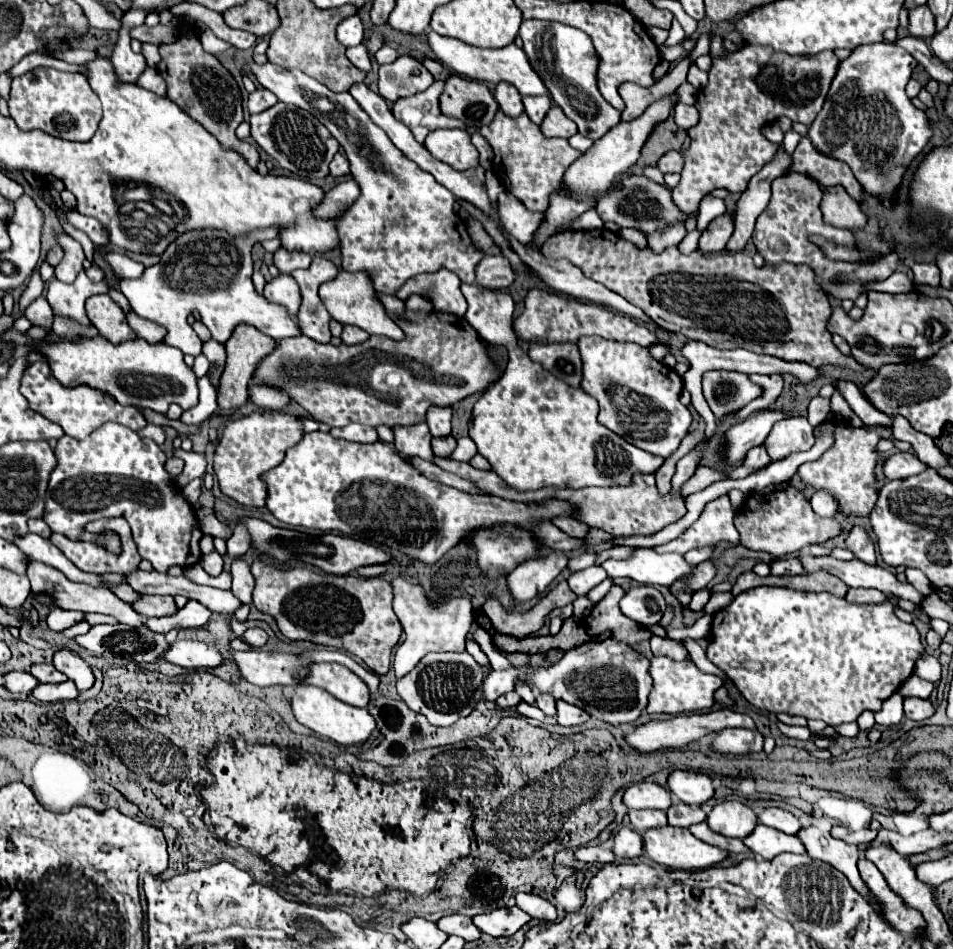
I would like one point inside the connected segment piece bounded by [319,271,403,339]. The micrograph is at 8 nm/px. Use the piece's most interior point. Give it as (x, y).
(349, 298)

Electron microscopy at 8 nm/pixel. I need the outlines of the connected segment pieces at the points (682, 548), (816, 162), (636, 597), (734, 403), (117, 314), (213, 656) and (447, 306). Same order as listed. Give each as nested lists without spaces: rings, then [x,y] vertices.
[[[719,497],[711,503],[707,503],[703,515],[699,521],[695,521],[685,533],[681,533],[677,539],[655,547],[659,553],[687,553],[689,549],[715,545],[719,541],[729,541],[733,545],[739,545],[739,533],[733,525],[733,507],[729,503],[729,497]]]
[[[801,137],[801,143],[797,145],[793,153],[793,167],[791,171],[807,173],[813,179],[825,187],[835,186],[837,183],[847,189],[847,193],[861,205],[863,203],[863,187],[851,173],[851,169],[845,163],[839,163],[837,159],[825,159],[825,155],[819,155],[811,143],[807,143],[807,137]]]
[[[633,587],[629,589],[623,599],[619,601],[621,613],[633,619],[635,623],[643,625],[655,625],[661,621],[665,613],[665,599],[655,587]]]
[[[707,371],[703,375],[703,395],[715,417],[721,419],[761,397],[763,389],[737,371]]]
[[[93,295],[87,301],[87,317],[97,327],[97,331],[111,343],[119,343],[123,339],[137,339],[121,307],[109,295]]]
[[[183,639],[175,641],[171,645],[171,651],[163,655],[165,661],[181,665],[185,669],[213,669],[225,663],[223,653],[205,641],[193,641],[193,639]]]
[[[440,269],[437,273],[423,273],[417,277],[411,277],[403,287],[395,291],[395,297],[405,301],[411,293],[429,293],[431,303],[435,311],[445,311],[463,317],[467,303],[463,299],[463,293],[459,289],[461,281],[452,271]]]

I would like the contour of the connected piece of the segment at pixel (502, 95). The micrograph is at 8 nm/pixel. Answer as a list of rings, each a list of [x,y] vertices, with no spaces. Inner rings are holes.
[[[499,83],[495,87],[495,99],[501,107],[501,111],[509,117],[519,117],[523,113],[523,101],[521,101],[521,93],[515,89],[515,85],[511,83]]]

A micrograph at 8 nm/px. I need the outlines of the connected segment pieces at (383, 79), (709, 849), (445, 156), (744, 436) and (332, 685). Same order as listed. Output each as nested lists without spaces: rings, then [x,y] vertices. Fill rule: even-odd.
[[[403,55],[395,63],[379,67],[379,93],[385,101],[391,103],[395,103],[401,97],[421,93],[431,83],[431,75],[425,73],[421,63],[409,55]],[[413,69],[419,69],[419,75],[413,75]]]
[[[659,827],[643,833],[645,853],[661,867],[667,869],[705,869],[721,863],[727,857],[725,849],[707,845],[693,837],[683,827]]]
[[[435,129],[427,135],[425,147],[431,155],[453,169],[471,169],[479,165],[479,153],[471,143],[471,133],[463,129]]]
[[[765,409],[749,419],[745,419],[743,423],[735,423],[731,425],[731,429],[727,431],[727,447],[725,447],[725,453],[727,453],[727,463],[733,465],[735,461],[739,461],[751,447],[757,447],[761,445],[771,427],[781,421],[781,419],[787,419],[789,415],[783,411],[783,409]]]
[[[315,663],[311,665],[309,677],[301,685],[315,685],[331,691],[337,699],[353,703],[355,707],[367,707],[369,689],[367,685],[341,663]]]

